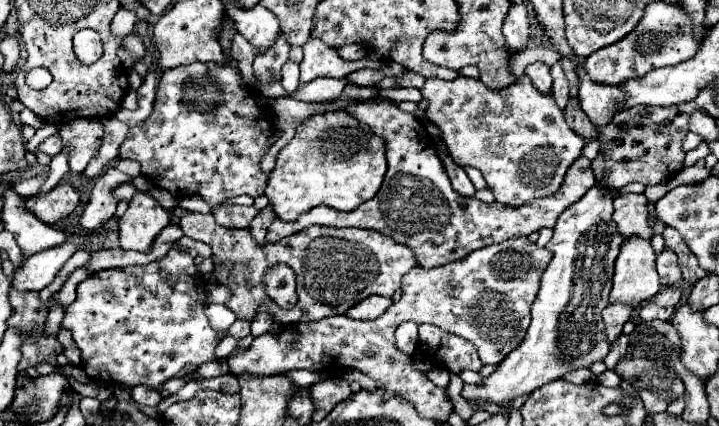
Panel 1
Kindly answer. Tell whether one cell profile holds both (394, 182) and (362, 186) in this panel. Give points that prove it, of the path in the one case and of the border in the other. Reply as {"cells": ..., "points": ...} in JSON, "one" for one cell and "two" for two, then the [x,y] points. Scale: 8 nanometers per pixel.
{"cells":"two","points":[[328,206],[334,210],[350,212],[350,210],[355,210],[364,202],[374,198],[378,190],[380,190],[387,172],[385,144]]}

